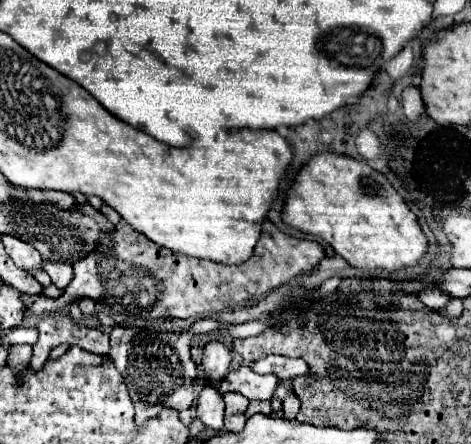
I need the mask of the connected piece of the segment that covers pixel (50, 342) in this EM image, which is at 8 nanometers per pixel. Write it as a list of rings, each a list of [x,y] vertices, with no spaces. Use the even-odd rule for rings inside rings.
[[[58,311],[42,315],[36,329],[40,331],[38,343],[32,347],[32,369],[38,369],[46,363],[46,357],[56,345],[78,345],[96,355],[108,353],[108,335],[102,329],[78,325],[70,319],[70,315],[62,315]]]

